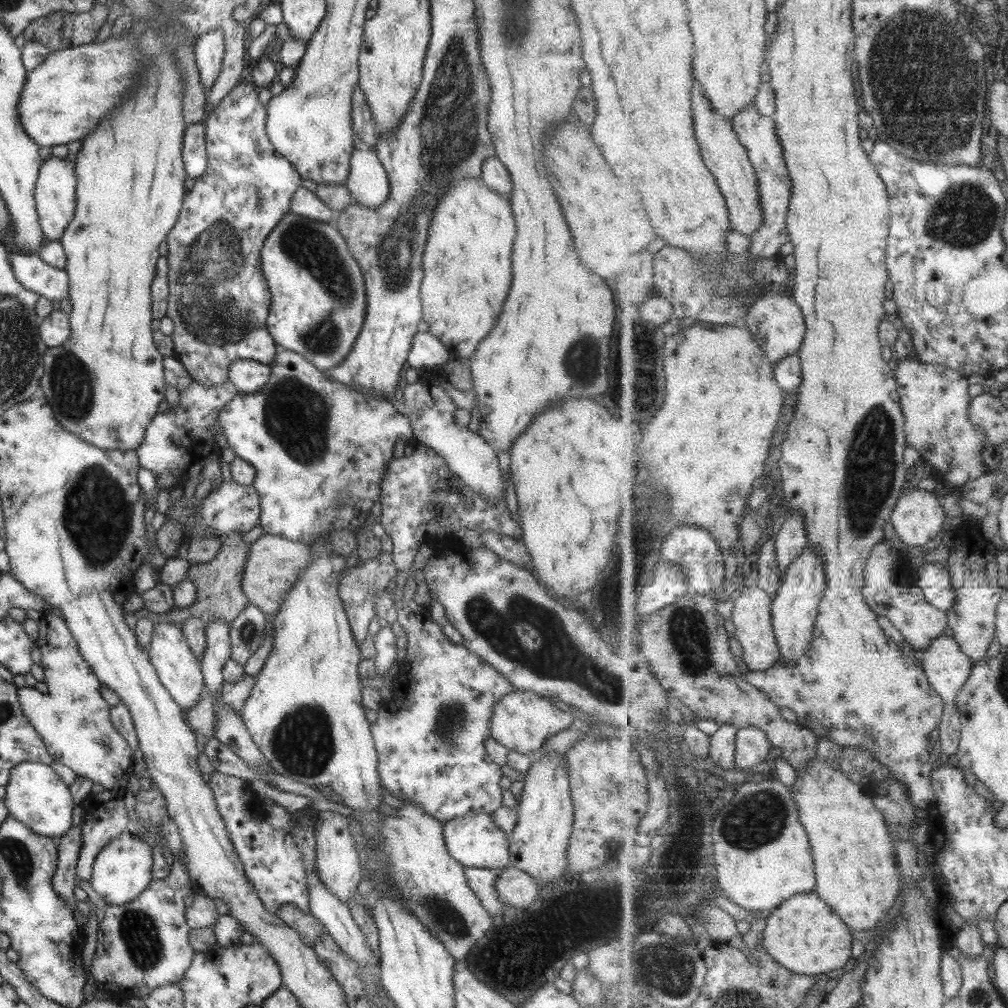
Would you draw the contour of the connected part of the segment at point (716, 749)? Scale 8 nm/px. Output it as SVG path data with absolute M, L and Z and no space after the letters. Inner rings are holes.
M722 724L710 736L710 756L726 770L736 765L736 740L740 728L733 724Z

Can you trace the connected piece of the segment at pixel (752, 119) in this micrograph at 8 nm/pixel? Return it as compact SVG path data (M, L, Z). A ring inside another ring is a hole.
M756 105L747 107L741 114L735 116L733 129L738 134L740 141L748 150L749 158L757 173L759 181L759 195L764 210L764 223L759 230L751 236L750 254L762 258L780 257L781 246L790 240L788 231L788 210L793 198L792 176L789 174L788 164L784 157L784 146L780 135L777 133L774 118L760 114Z

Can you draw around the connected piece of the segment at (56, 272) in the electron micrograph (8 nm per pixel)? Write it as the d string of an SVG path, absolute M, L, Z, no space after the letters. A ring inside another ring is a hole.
M15 253L10 265L17 282L25 290L50 301L68 296L66 272L45 264L36 254Z

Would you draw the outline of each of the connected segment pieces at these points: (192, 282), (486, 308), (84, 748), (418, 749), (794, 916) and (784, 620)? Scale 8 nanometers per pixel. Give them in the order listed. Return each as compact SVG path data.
M237 84L215 108L211 109L211 113L208 114L203 123L206 169L200 177L194 179L195 184L193 184L191 191L187 191L184 195L179 216L165 236L167 244L167 255L165 256L167 263L166 281L168 284L165 316L172 320L174 327L173 333L170 335L173 356L183 365L192 380L205 386L216 386L227 381L229 365L237 359L244 358L265 365L271 364L278 349L272 337L269 336L267 328L265 328L270 307L270 292L268 291L267 281L261 272L259 250L269 231L288 212L292 195L299 188L301 178L299 173L291 166L291 163L287 162L269 142L264 128L266 107L257 101L258 92L255 91L257 90L253 90L251 84Z
M479 176L477 178L460 178L447 185L447 192L439 198L439 202L433 207L433 212L429 217L429 224L423 247L423 254L421 255L422 279L420 282L419 296L422 302L422 320L426 322L428 334L435 336L441 344L444 344L445 350L448 350L451 356L457 356L462 360L467 360L475 352L476 346L480 341L489 334L488 332L494 327L497 314L501 312L507 291L511 282L511 249L513 237L515 236L515 223L512 215L512 210L508 200L505 196L491 192L487 185Z
M55 611L40 612L38 618L38 635L35 645L39 648L41 655L41 666L43 668L44 683L47 687L45 694L37 691L35 687L16 687L16 698L19 706L29 724L35 729L38 737L46 746L52 760L70 768L76 776L89 778L95 784L101 784L105 790L121 795L126 790L130 770L130 753L125 739L114 730L109 718L110 706L103 700L100 693L101 684L83 662L79 649L73 635L65 626L64 620Z
M398 603L396 610L396 620L401 624L406 634L407 641L406 655L399 665L399 671L393 679L393 685L391 688L392 698L389 701L382 702L380 709L376 711L377 718L374 723L370 723L370 731L374 742L374 749L376 750L376 773L379 779L380 785L383 790L387 790L391 796L395 796L397 799L408 800L423 809L425 814L431 816L431 818L441 822L442 824L451 820L451 818L457 818L463 816L463 814L492 814L501 804L502 789L499 787L499 778L501 778L501 771L499 771L499 765L490 761L490 758L485 752L484 742L486 738L490 736L490 718L493 705L506 694L513 692L515 689L505 678L495 672L489 664L483 662L477 655L470 653L463 645L455 645L442 634L442 627L438 624L433 624L426 612L411 612L407 606L400 608L401 604Z
M813 891L811 893L796 894L787 901L773 909L766 919L764 930L763 947L768 953L784 967L787 967L797 974L819 975L839 974L852 965L851 957L851 936L850 926L825 902L820 895Z
M815 547L805 548L788 568L784 582L779 588L777 598L773 599L772 623L777 642L780 646L780 658L786 662L796 662L808 652L816 630L821 600L827 592L827 571L821 553Z

